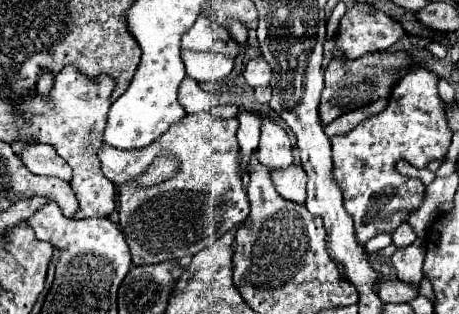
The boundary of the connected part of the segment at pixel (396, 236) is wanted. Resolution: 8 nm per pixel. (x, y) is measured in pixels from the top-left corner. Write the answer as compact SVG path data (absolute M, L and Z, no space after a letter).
M403 223L403 225L397 227L397 231L393 233L393 243L395 243L397 247L407 247L407 245L415 243L415 239L417 239L417 235L415 235L415 231L413 231L413 227L411 227L409 223Z

